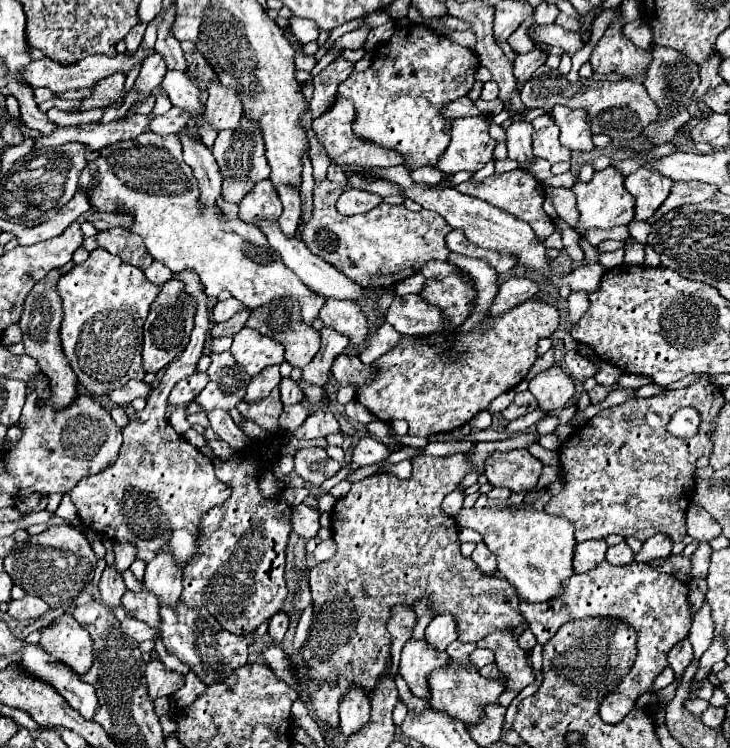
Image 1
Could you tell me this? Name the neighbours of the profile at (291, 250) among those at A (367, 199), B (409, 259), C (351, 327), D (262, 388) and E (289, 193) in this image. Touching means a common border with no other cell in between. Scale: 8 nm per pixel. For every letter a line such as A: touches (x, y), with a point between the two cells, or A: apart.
A: apart
B: touches (330, 264)
C: touches (343, 299)
D: apart
E: touches (283, 230)

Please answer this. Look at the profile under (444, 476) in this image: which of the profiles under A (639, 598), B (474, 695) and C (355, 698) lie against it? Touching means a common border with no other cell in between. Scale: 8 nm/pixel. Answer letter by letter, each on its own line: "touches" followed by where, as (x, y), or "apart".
A: touches (520, 611)
B: touches (465, 641)
C: touches (344, 694)

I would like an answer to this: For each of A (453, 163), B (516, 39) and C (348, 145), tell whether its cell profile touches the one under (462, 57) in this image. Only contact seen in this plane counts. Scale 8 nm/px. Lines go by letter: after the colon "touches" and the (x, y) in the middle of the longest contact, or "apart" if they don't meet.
A: touches (448, 142)
B: apart
C: touches (366, 138)

